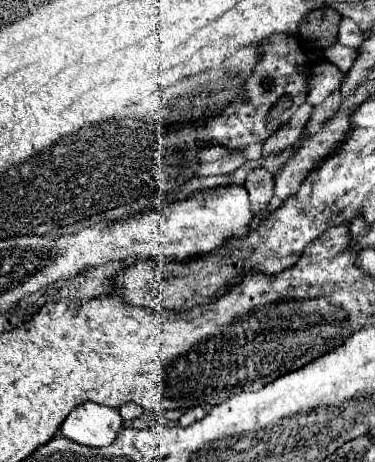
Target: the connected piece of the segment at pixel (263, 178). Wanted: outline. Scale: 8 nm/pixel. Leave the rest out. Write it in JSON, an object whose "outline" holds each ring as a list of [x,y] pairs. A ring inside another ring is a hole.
{"outline":[[[257,168],[249,172],[245,180],[245,188],[249,192],[253,214],[261,214],[273,198],[273,174],[263,168]]]}

